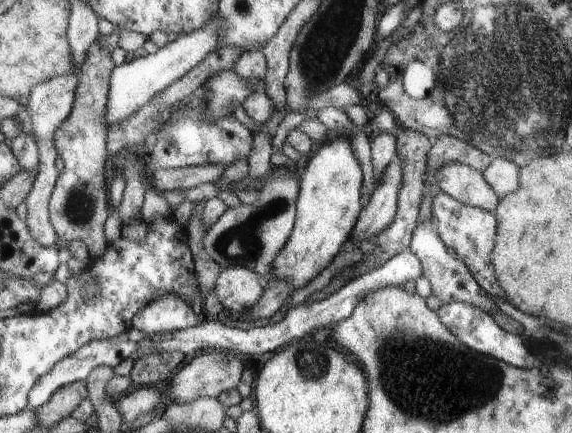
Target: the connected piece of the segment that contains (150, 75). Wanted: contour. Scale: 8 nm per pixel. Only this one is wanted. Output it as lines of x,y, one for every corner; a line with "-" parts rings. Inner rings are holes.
213,18
203,29
178,37
160,47
155,54
142,53
130,62
116,65
116,68
112,70
112,90
108,93
108,106
105,109
104,124
107,128
130,117
147,104
155,94
185,76
209,52
215,50
220,39
219,33
220,19

